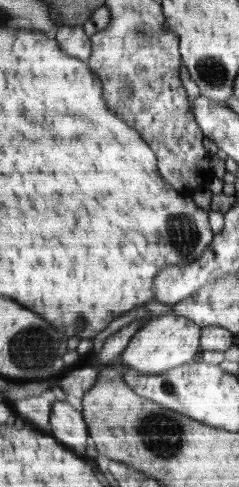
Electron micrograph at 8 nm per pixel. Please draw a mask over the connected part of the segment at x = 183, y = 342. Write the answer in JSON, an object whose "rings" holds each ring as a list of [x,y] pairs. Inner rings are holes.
{"rings":[[[167,315],[149,319],[140,326],[140,330],[129,340],[128,346],[121,354],[122,367],[139,371],[141,374],[161,374],[173,368],[191,363],[199,352],[199,328],[197,323],[185,316]]]}

